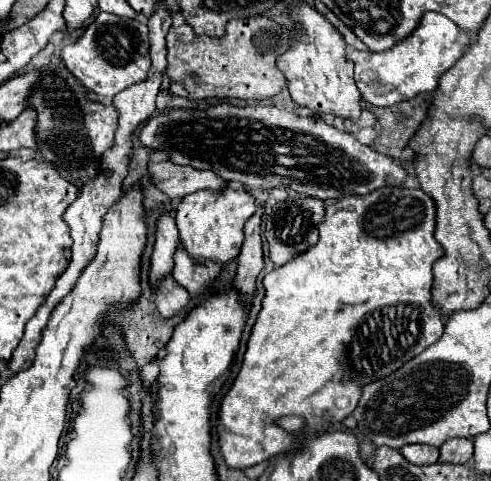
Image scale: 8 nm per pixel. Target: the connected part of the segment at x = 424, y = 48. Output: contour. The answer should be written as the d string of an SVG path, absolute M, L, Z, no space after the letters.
M427 13L423 23L419 23L419 29L403 39L403 43L391 47L391 51L351 51L347 59L355 65L355 83L363 95L363 101L375 107L391 107L413 99L419 93L435 91L441 75L463 55L463 47L469 45L469 39L471 37L465 31L459 31L451 19L437 13Z

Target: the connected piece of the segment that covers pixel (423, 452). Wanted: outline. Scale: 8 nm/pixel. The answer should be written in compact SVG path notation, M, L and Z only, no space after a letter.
M407 445L401 449L401 453L415 465L429 465L439 459L439 449L429 445Z

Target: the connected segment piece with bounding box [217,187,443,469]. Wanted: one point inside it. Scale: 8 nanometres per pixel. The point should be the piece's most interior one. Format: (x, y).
(354, 308)

